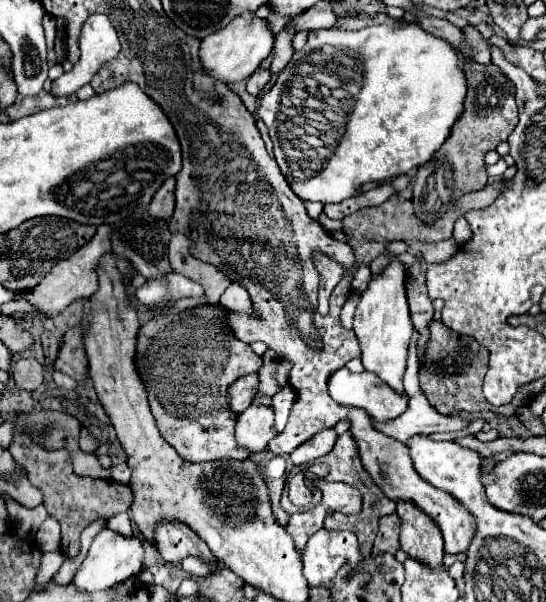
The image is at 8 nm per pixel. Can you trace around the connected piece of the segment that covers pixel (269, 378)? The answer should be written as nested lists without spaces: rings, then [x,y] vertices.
[[[270,349],[270,351],[266,351],[264,353],[264,365],[262,365],[262,369],[258,371],[258,375],[260,375],[260,385],[258,385],[258,393],[256,395],[270,395],[270,397],[274,397],[276,393],[278,393],[278,385],[276,385],[276,377],[274,377],[274,371],[276,371],[276,367],[278,367],[278,363],[276,363],[276,353]]]

